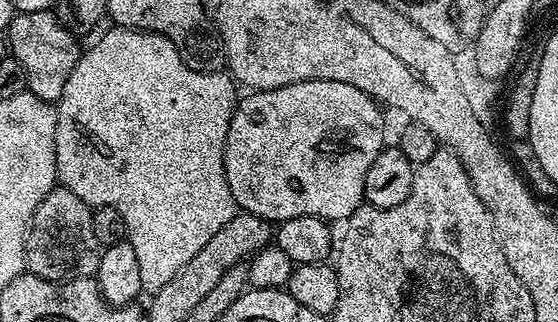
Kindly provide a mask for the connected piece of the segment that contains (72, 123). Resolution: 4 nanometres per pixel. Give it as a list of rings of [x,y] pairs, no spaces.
[[[112,26],[112,31],[107,31],[91,48],[84,50],[79,56],[77,65],[73,65],[73,73],[69,73],[69,81],[65,81],[65,89],[61,89],[61,97],[57,104],[57,129],[55,130],[55,156],[57,157],[57,179],[62,187],[69,189],[69,193],[74,193],[77,197],[81,197],[81,201],[85,201],[88,207],[94,209],[97,207],[112,207],[117,209],[117,213],[121,213],[121,217],[127,226],[127,239],[133,245],[133,253],[137,253],[137,266],[141,269],[141,285],[144,292],[154,293],[161,289],[161,285],[165,285],[168,281],[173,281],[173,277],[177,277],[177,273],[181,273],[181,269],[185,269],[185,265],[189,265],[189,261],[199,250],[207,244],[209,237],[216,235],[220,229],[233,221],[233,217],[237,213],[237,206],[233,199],[233,195],[229,189],[229,181],[226,180],[225,165],[223,164],[223,154],[225,153],[226,137],[229,134],[229,123],[233,117],[234,109],[237,102],[237,94],[235,95],[235,87],[237,83],[230,74],[223,71],[194,71],[189,69],[187,60],[179,54],[179,50],[175,48],[174,43],[159,35],[156,31],[145,31],[133,27]]]

